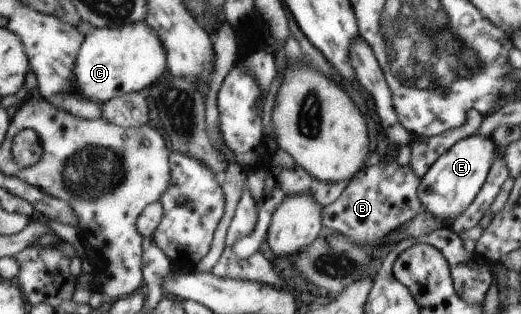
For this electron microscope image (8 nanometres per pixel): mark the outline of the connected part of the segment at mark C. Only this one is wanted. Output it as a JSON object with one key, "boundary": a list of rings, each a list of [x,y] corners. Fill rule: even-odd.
{"boundary":[[[146,21],[124,28],[94,28],[76,59],[75,89],[83,99],[104,104],[125,94],[148,91],[167,71],[167,51]]]}

